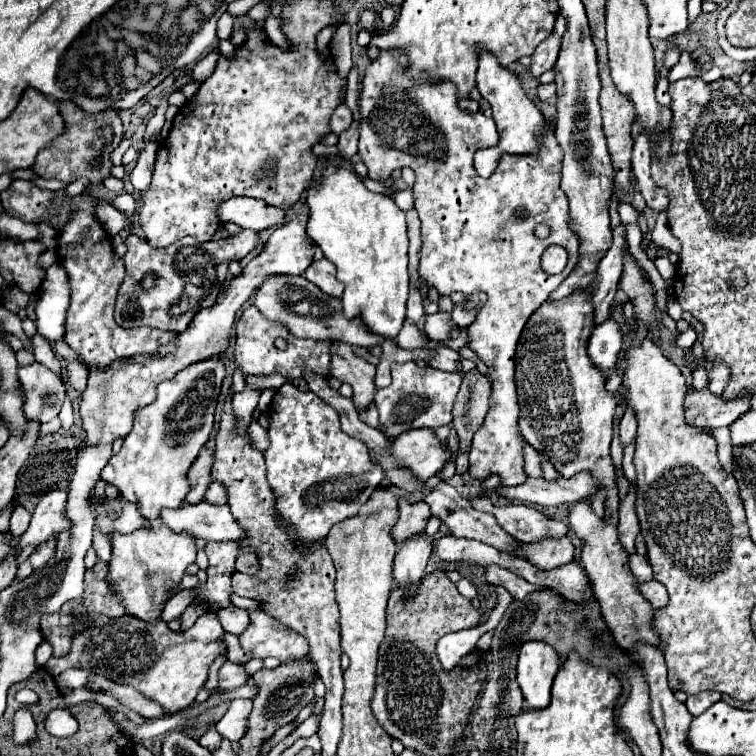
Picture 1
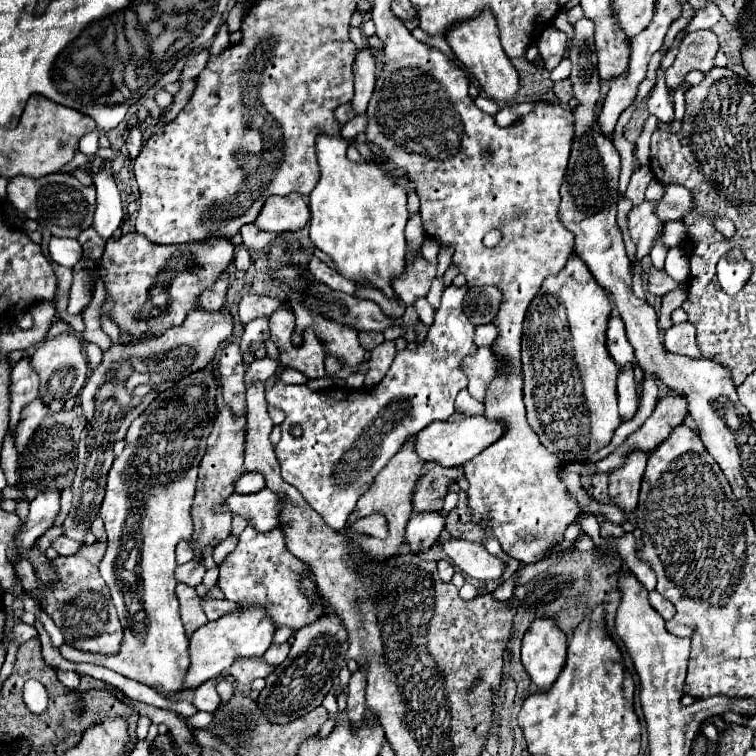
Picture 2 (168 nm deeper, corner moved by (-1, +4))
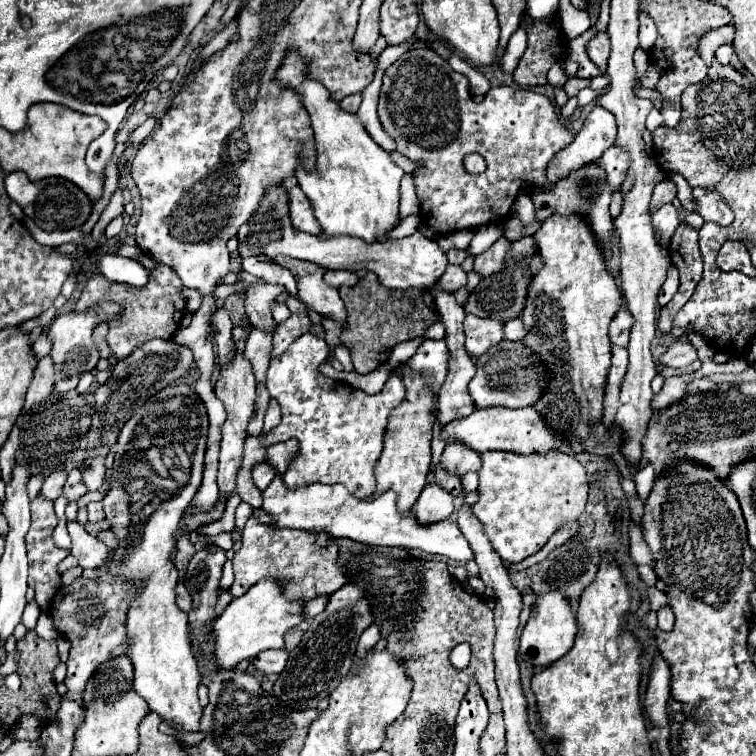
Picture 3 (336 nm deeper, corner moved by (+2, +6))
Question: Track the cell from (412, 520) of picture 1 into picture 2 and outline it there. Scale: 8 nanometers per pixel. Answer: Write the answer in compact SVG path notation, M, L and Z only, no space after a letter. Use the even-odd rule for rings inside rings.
M431 464L417 484L417 492L413 496L413 510L415 512L441 510L443 500L449 492L449 484L457 482L463 474L465 474L463 466L445 468L445 466Z

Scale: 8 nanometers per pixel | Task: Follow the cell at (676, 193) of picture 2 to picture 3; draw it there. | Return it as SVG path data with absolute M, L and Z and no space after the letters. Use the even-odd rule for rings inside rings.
M692 188L692 196L694 196L696 212L706 222L714 222L718 226L730 226L732 224L732 220L734 220L732 210L714 192L708 192L704 188Z

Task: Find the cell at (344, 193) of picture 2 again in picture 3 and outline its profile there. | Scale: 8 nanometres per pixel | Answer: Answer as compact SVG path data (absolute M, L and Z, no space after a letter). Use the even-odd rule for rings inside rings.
M288 52L284 64L278 68L278 80L284 86L292 86L302 94L302 104L310 114L314 140L316 140L316 168L312 172L306 172L304 168L298 168L296 178L302 192L308 196L314 216L322 228L322 238L334 238L334 236L354 236L368 244L380 242L388 238L388 234L398 226L400 222L400 180L404 176L404 170L398 168L386 150L382 150L364 130L356 114L344 112L338 102L330 100L328 90L314 80L308 80L304 76L306 60L296 56L296 52Z

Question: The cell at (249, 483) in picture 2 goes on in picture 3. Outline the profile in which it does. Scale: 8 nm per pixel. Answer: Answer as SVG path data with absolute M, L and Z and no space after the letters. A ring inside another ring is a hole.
M260 462L260 464L254 464L254 468L252 468L252 482L260 488L260 490L264 490L270 482L272 482L272 478L276 476L276 470L272 468L270 464L266 464L266 462ZM270 472L272 472L272 476L270 476Z

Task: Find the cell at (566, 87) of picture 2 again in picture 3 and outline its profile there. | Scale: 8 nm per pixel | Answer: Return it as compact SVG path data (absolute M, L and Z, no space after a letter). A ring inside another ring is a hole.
M568 78L566 84L564 84L564 92L568 98L574 98L582 88L588 86L588 80L582 80L582 78Z

